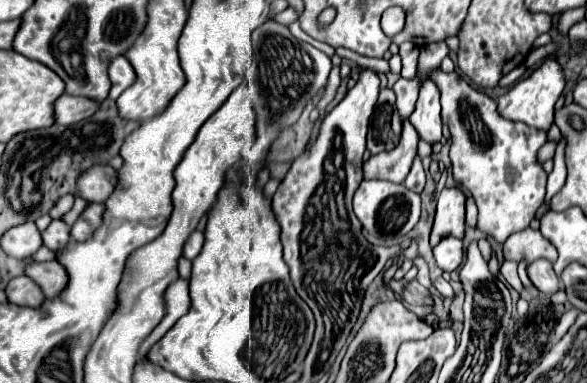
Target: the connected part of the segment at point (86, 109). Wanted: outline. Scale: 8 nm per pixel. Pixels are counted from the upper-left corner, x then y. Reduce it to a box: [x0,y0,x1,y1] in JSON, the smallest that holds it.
[55,94,99,124]

